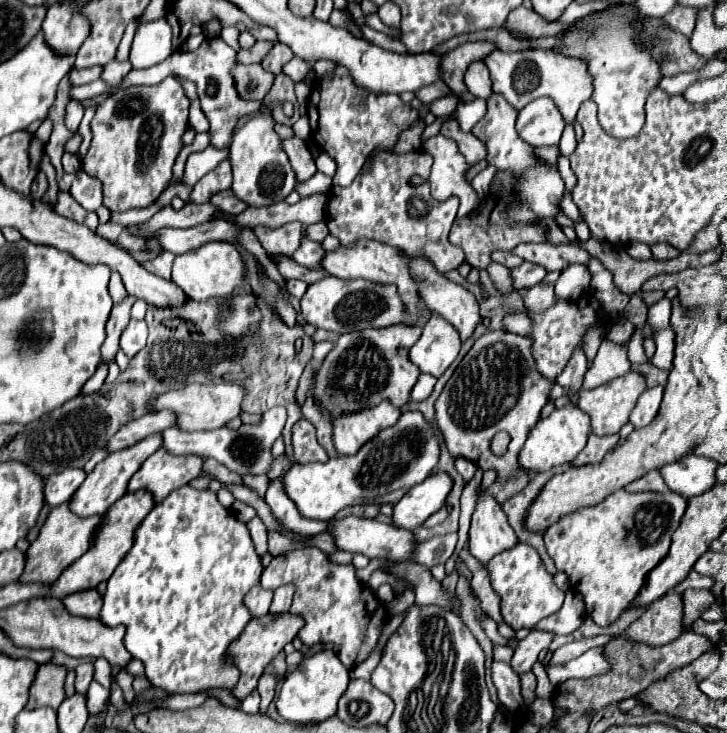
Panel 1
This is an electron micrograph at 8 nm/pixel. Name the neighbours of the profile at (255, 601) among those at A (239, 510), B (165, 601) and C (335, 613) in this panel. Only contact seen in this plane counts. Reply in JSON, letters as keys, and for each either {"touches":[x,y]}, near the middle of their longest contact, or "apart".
{"A":"apart","B":{"touches":[245,604]},"C":{"touches":[265,588]}}

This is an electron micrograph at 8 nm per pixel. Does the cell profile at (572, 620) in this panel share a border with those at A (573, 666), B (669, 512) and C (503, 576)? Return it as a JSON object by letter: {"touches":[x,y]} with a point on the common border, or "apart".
{"A":"apart","B":{"touches":[583,600]},"C":{"touches":[553,612]}}

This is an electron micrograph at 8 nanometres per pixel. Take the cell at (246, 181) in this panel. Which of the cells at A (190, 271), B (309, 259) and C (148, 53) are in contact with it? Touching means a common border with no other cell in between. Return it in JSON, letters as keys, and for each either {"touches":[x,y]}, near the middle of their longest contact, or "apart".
{"A":"apart","B":"apart","C":"apart"}

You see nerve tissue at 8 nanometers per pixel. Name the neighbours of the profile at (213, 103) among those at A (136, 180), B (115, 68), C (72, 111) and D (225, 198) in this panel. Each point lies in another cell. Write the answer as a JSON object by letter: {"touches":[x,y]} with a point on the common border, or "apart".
{"A":{"touches":[142,84]},"B":{"touches":[119,82]},"C":{"touches":[76,98]},"D":"apart"}

